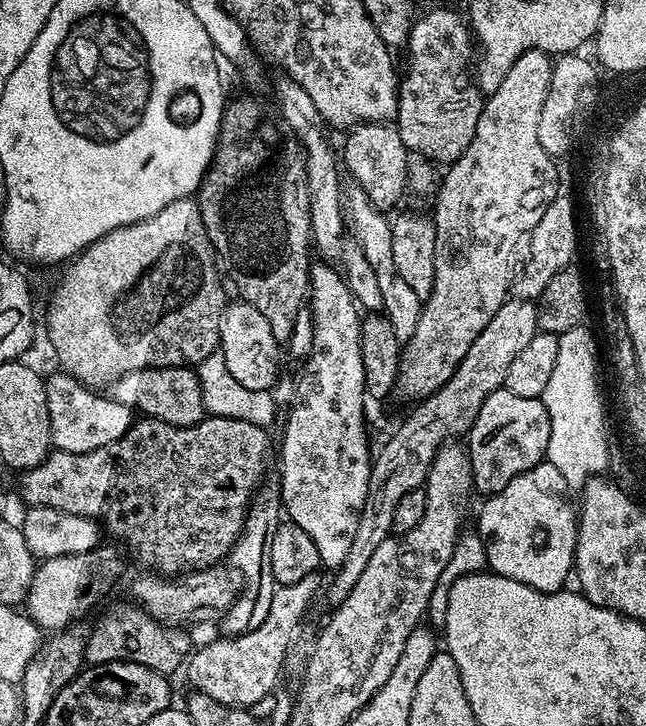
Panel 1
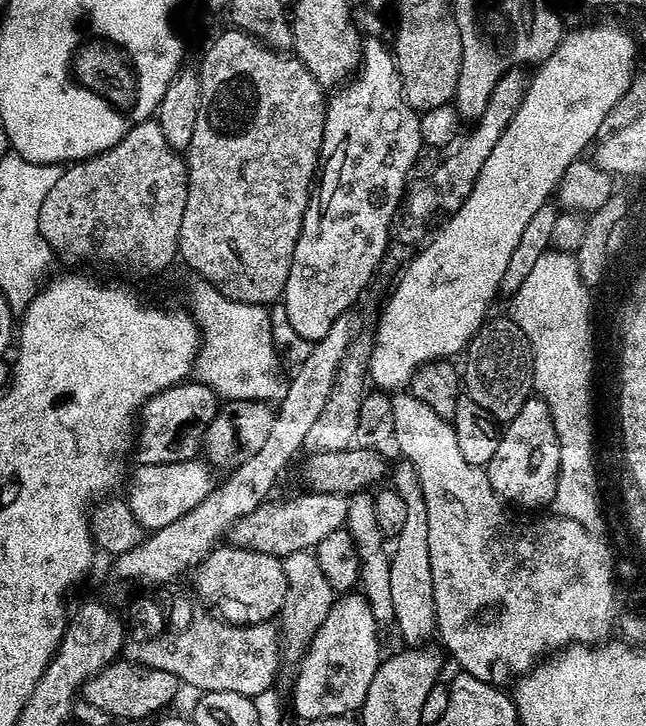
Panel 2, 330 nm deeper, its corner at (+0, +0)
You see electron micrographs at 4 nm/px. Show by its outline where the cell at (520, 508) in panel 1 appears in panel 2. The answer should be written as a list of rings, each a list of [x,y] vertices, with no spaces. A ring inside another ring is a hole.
[[[527,407],[518,410],[518,414],[503,425],[500,432],[498,450],[486,466],[488,481],[494,494],[505,505],[517,504],[520,508],[540,508],[551,505],[556,493],[556,479],[560,469],[560,447],[558,434],[551,426],[528,428]]]

